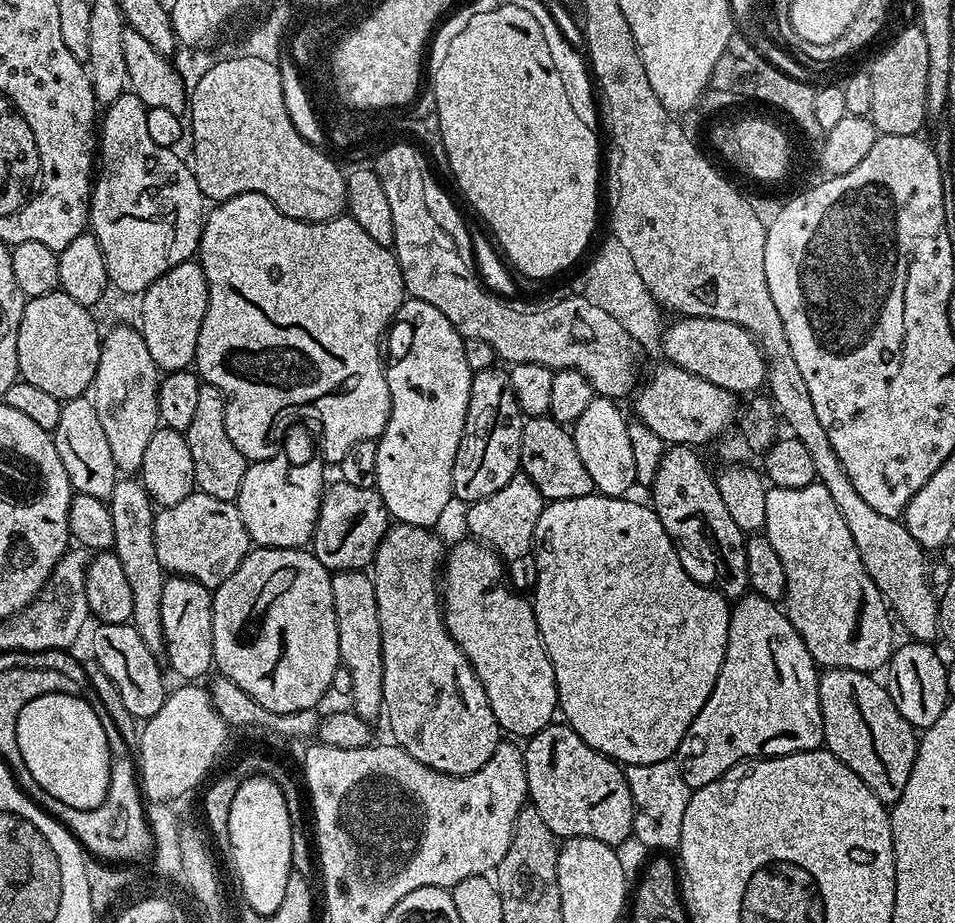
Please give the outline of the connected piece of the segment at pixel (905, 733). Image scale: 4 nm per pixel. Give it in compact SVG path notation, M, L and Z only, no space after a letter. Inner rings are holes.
M825 668L819 673L818 698L822 710L824 727L823 747L832 752L846 765L872 793L886 806L895 804L906 790L906 781L914 766L917 729L894 706L892 693L883 683L879 684L875 675L846 670L845 668Z

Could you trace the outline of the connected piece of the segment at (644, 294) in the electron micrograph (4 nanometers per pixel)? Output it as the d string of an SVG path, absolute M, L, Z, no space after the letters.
M605 238L596 253L591 253L592 261L584 272L583 296L594 306L606 310L610 318L622 322L622 328L634 338L645 353L661 351L662 323L660 317L662 312L659 304L650 294L648 287L642 282L641 275L634 267L630 254L622 242Z

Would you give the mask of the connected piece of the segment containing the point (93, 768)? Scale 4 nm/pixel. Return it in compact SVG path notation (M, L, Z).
M62 695L36 700L24 708L24 716L18 716L16 737L33 785L78 810L102 806L110 784L112 754L104 740L106 732L100 732L96 725L98 717L91 716L80 700L68 700Z

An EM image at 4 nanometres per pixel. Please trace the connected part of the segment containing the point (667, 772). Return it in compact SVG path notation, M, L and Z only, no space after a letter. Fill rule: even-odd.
M675 759L649 764L629 764L624 768L624 776L628 779L634 822L632 836L640 839L652 850L679 849L680 835L682 834L682 818L686 815L686 806L690 789L682 778L682 770Z

